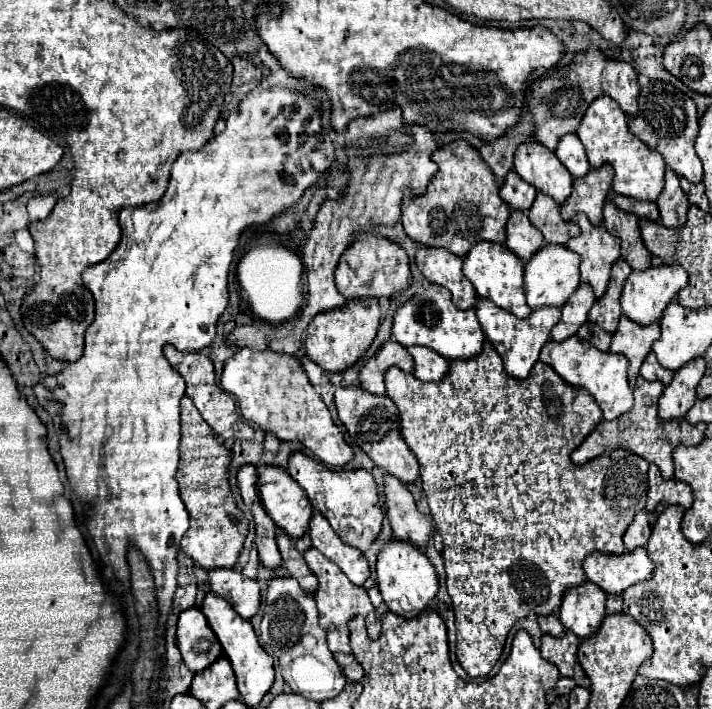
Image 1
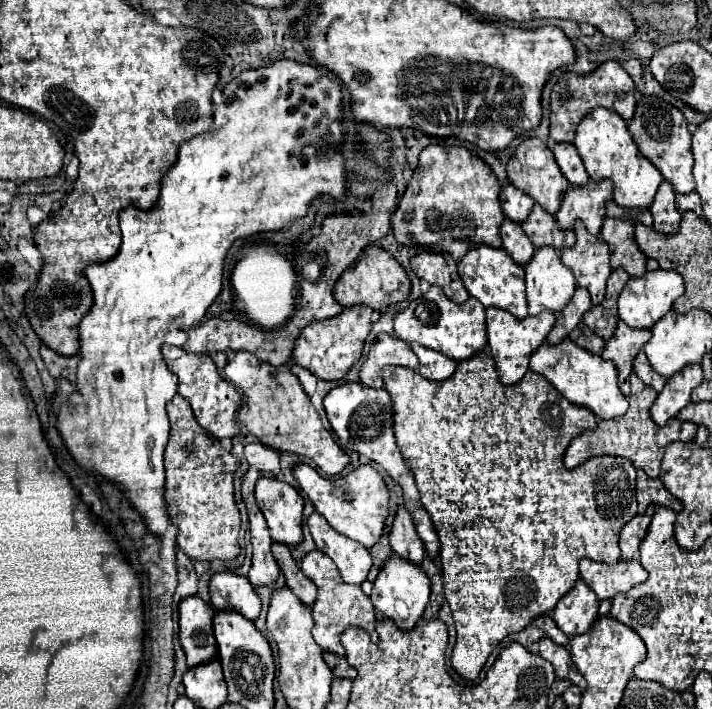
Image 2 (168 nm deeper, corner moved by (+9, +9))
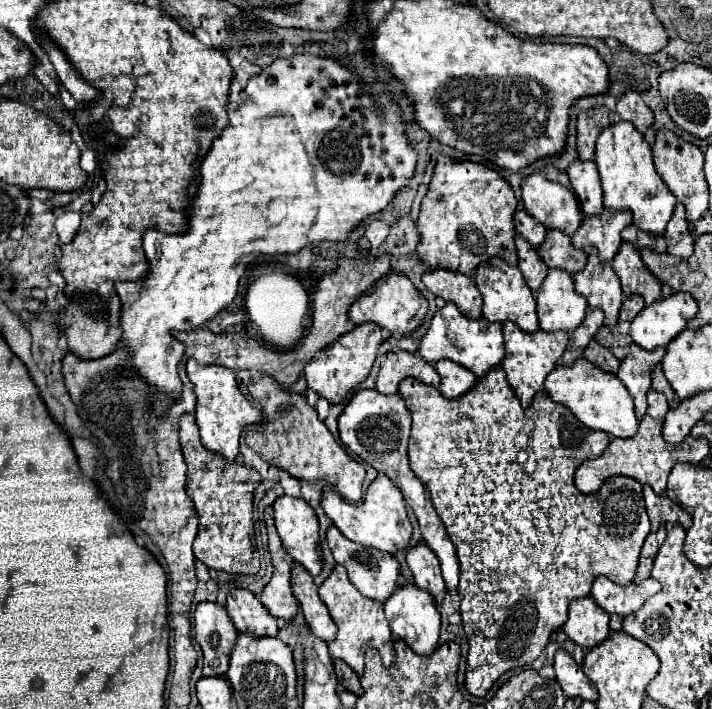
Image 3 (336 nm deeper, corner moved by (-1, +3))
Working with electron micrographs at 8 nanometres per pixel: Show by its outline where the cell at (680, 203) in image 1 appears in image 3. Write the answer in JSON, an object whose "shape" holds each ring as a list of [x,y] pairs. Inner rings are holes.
{"shape":[[[681,202],[677,204],[677,208],[675,208],[663,236],[667,240],[667,250],[673,256],[679,256],[679,258],[689,258],[691,256],[691,252],[693,252],[693,236],[689,232],[689,222],[687,222],[685,208],[683,208]]]}

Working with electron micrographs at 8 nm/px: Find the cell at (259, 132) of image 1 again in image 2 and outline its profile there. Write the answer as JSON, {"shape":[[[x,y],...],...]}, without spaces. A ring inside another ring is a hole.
{"shape":[[[281,60],[281,62],[273,62],[273,66],[263,66],[257,70],[247,70],[241,72],[237,78],[233,78],[225,88],[223,88],[223,102],[215,108],[215,120],[211,124],[211,128],[187,142],[181,144],[179,148],[179,160],[175,162],[173,168],[169,168],[169,172],[165,174],[163,182],[161,182],[161,196],[155,208],[151,210],[139,210],[135,206],[129,206],[125,210],[121,210],[119,218],[121,218],[121,232],[123,232],[123,242],[121,242],[121,250],[115,258],[111,258],[109,262],[101,262],[101,264],[91,264],[85,270],[87,280],[91,282],[93,288],[93,298],[95,304],[91,308],[91,312],[83,318],[81,326],[79,326],[79,336],[81,336],[81,362],[79,362],[79,370],[77,370],[77,384],[71,384],[67,380],[57,380],[57,394],[53,398],[53,410],[57,414],[57,430],[61,432],[67,450],[73,454],[73,458],[77,460],[79,466],[83,466],[85,470],[91,470],[95,476],[103,476],[113,480],[117,486],[123,486],[129,494],[129,500],[133,502],[133,506],[145,516],[145,522],[149,526],[149,530],[157,536],[161,536],[171,518],[163,500],[163,492],[165,492],[165,472],[163,472],[163,448],[169,440],[169,418],[165,412],[167,402],[177,394],[177,380],[175,374],[167,368],[163,356],[161,356],[161,346],[177,346],[181,347],[187,341],[187,334],[179,330],[181,324],[199,324],[201,318],[205,316],[207,308],[215,302],[215,298],[221,292],[221,278],[223,278],[223,264],[227,258],[229,248],[233,246],[235,240],[239,238],[247,238],[259,232],[277,232],[283,228],[289,228],[293,220],[299,220],[303,216],[307,216],[309,204],[319,198],[319,196],[331,196],[333,200],[345,200],[347,194],[347,180],[349,180],[349,172],[343,164],[343,156],[341,156],[341,146],[343,146],[343,136],[345,136],[345,128],[343,128],[343,96],[341,96],[341,86],[337,82],[335,76],[329,76],[325,72],[321,72],[319,68],[305,64],[305,62],[293,62],[293,60]]]}

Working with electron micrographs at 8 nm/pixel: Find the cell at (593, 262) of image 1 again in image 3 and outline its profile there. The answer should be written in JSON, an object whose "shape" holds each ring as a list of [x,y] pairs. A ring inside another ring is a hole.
{"shape":[[[591,252],[585,268],[573,274],[573,282],[575,290],[587,298],[591,308],[601,308],[605,312],[605,324],[615,324],[623,304],[623,290],[611,264],[601,262],[597,254]]]}

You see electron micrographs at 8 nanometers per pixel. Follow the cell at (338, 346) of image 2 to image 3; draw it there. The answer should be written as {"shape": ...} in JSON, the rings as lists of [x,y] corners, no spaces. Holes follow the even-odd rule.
{"shape":[[[377,324],[355,326],[351,332],[343,334],[339,340],[335,340],[327,348],[319,350],[315,358],[311,358],[311,362],[305,364],[305,378],[309,388],[313,388],[319,396],[327,398],[331,404],[341,402],[349,390],[353,390],[359,382],[363,382],[369,376],[381,342],[383,342],[383,336]]]}

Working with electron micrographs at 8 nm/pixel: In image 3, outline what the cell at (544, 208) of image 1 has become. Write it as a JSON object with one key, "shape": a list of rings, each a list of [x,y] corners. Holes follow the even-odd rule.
{"shape":[[[547,230],[545,242],[537,248],[537,252],[549,268],[565,268],[571,274],[583,270],[587,262],[587,254],[575,248],[571,244],[571,238],[561,230]]]}

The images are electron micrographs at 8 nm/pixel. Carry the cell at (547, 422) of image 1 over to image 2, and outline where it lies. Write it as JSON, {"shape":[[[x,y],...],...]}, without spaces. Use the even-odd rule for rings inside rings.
{"shape":[[[483,350],[475,354],[469,360],[459,362],[455,374],[449,380],[443,382],[427,382],[421,378],[411,368],[399,368],[399,366],[385,366],[383,368],[383,380],[385,380],[385,390],[391,394],[393,400],[393,410],[395,410],[395,438],[397,446],[405,458],[405,464],[415,476],[423,508],[429,512],[433,526],[439,534],[441,540],[441,578],[443,578],[443,588],[445,588],[445,598],[451,608],[455,628],[457,628],[457,642],[451,652],[451,666],[453,670],[465,678],[465,680],[475,680],[485,666],[489,654],[499,646],[509,634],[525,630],[537,616],[551,614],[555,604],[559,602],[565,592],[569,592],[575,582],[579,580],[579,560],[589,558],[595,562],[605,562],[605,564],[615,564],[621,560],[621,550],[619,550],[619,532],[637,514],[637,500],[635,500],[635,468],[627,458],[617,458],[617,456],[599,456],[591,458],[585,464],[569,470],[563,466],[563,454],[573,438],[577,438],[583,430],[593,430],[597,426],[597,418],[589,414],[589,410],[581,406],[573,406],[571,402],[561,402],[561,396],[541,374],[527,372],[521,382],[513,386],[501,384],[497,370],[495,370],[495,360],[491,358],[489,350]]]}

